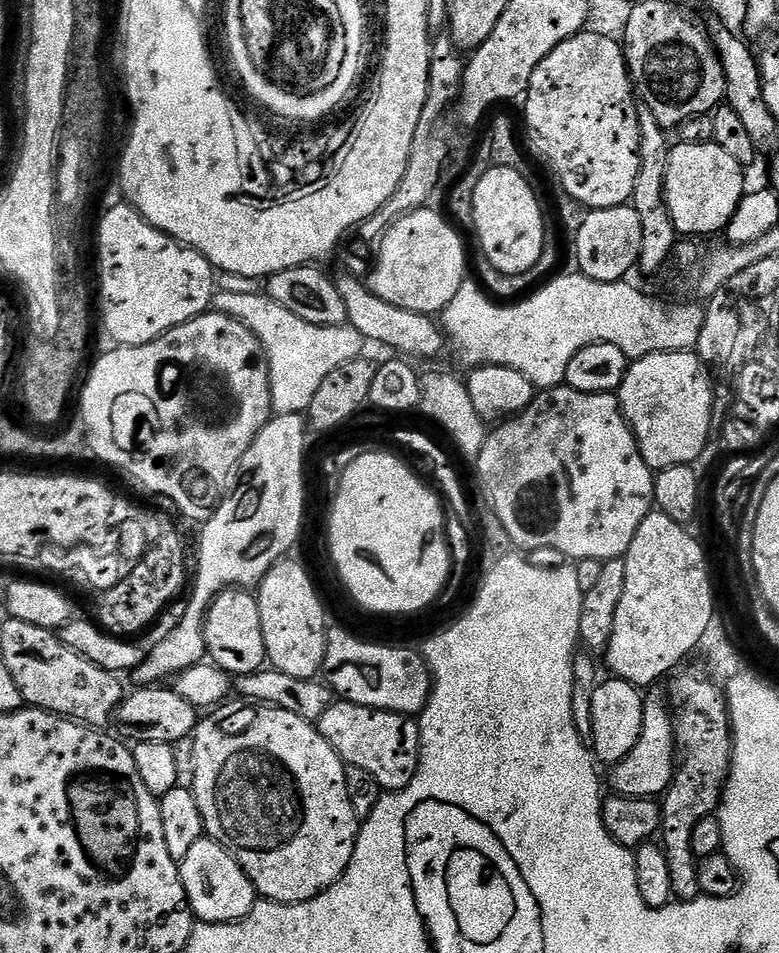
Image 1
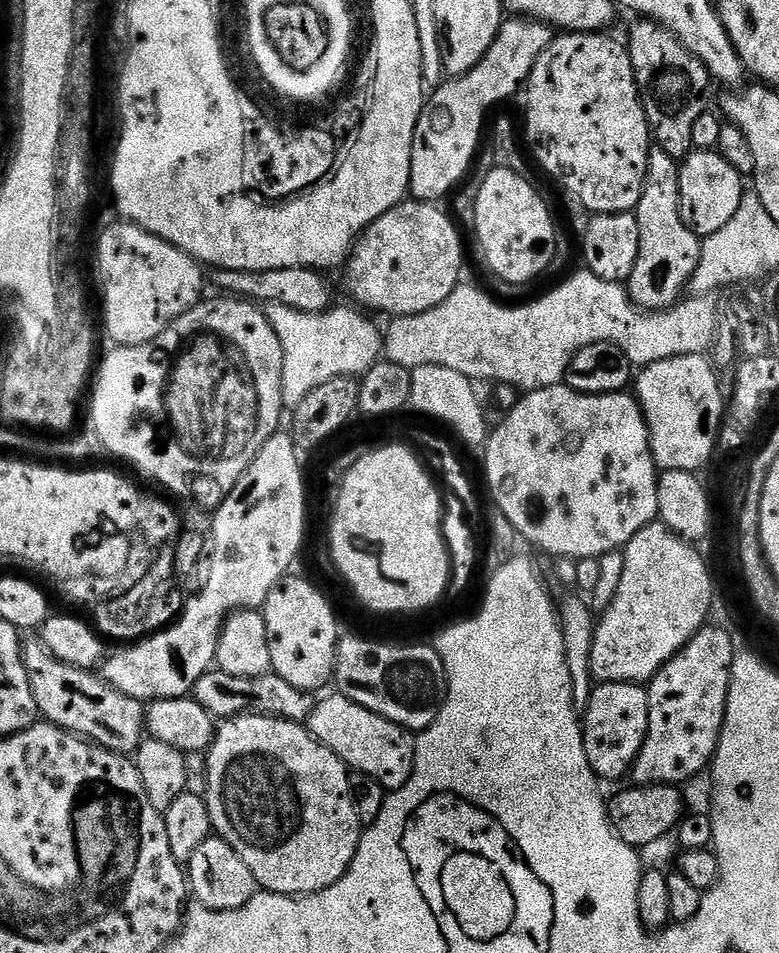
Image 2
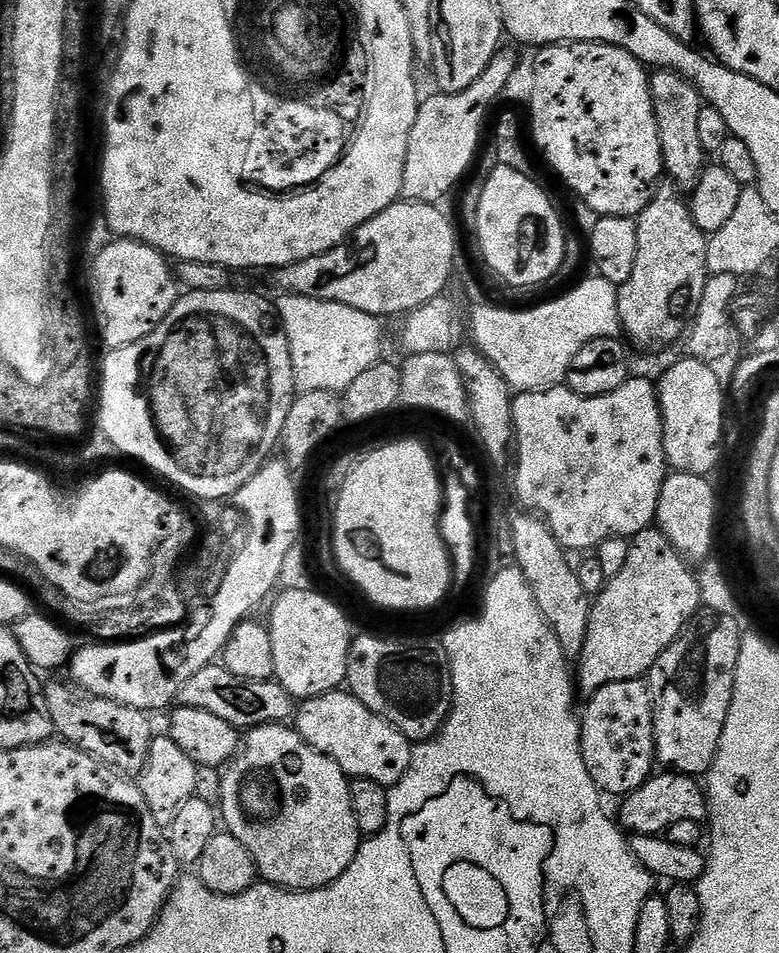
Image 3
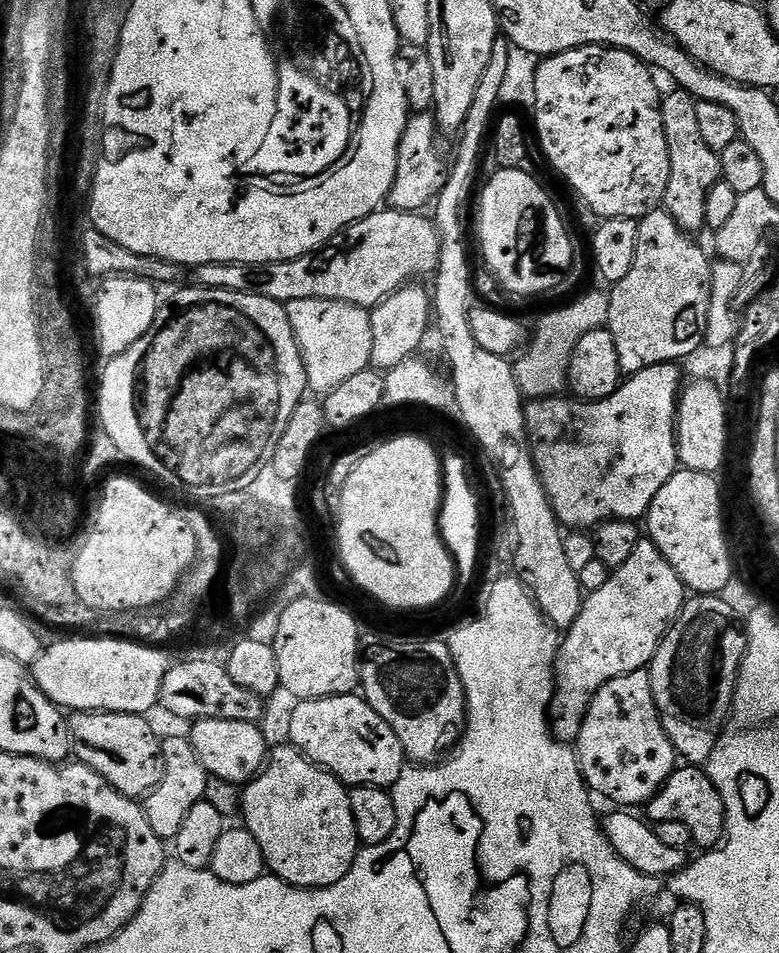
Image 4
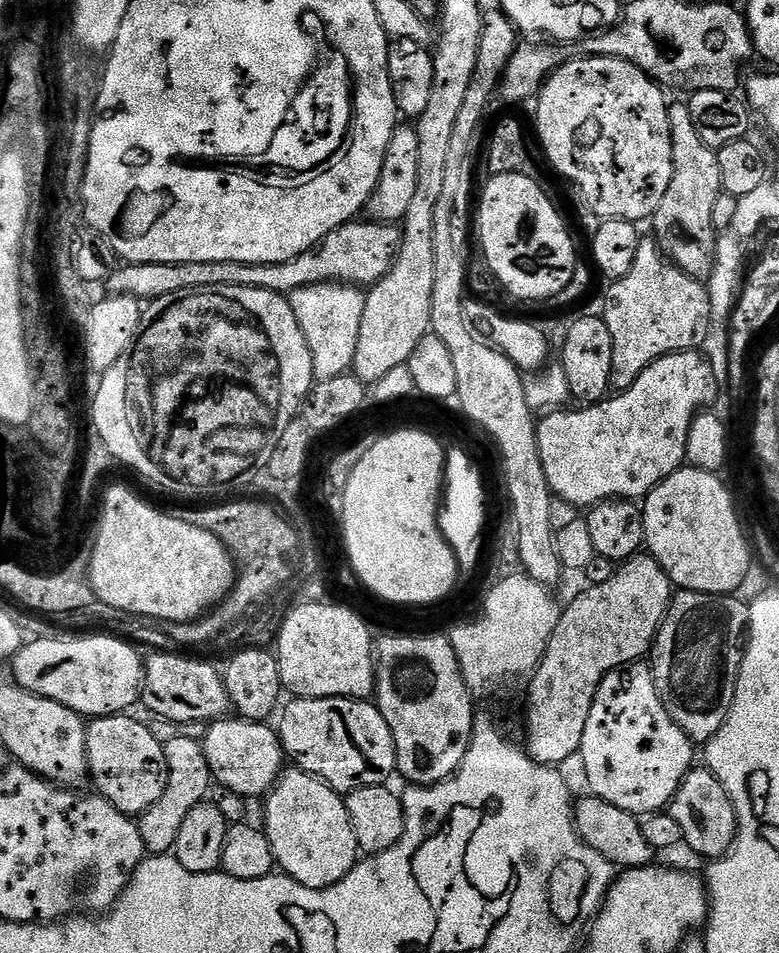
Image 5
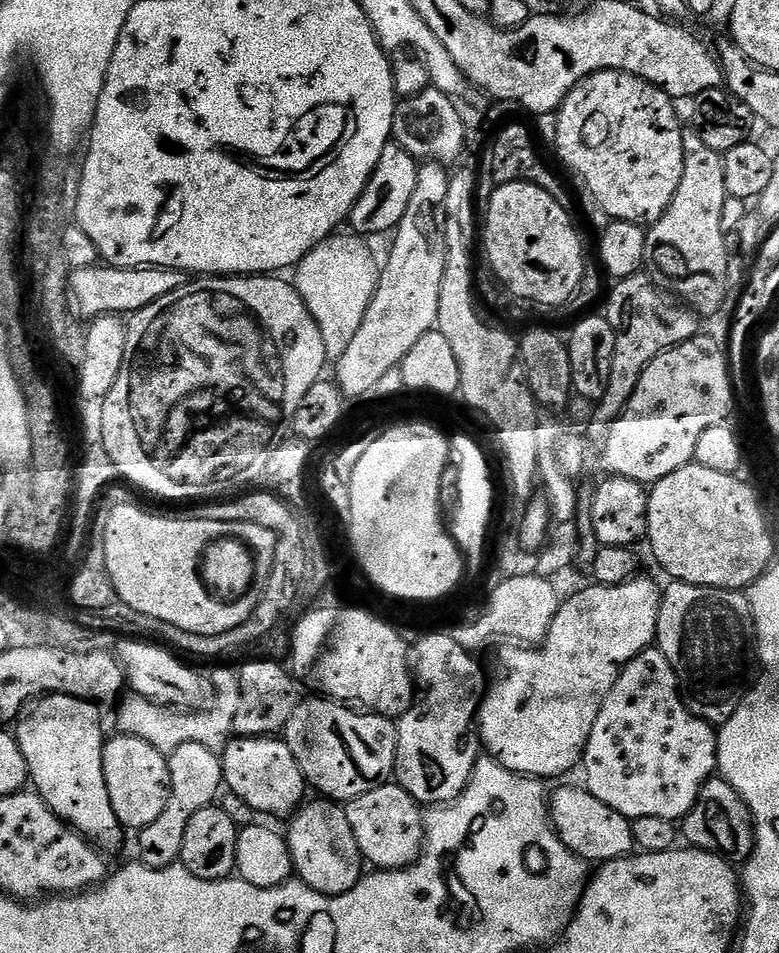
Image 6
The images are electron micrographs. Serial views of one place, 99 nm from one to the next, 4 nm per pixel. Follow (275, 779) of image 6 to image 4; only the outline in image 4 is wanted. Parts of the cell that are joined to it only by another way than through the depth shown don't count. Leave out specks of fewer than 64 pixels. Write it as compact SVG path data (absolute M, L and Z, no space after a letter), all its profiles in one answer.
M210 718L195 721L191 728L190 739L194 754L198 754L198 762L202 762L209 776L217 776L231 784L243 786L253 780L262 771L270 755L270 743L264 737L260 724Z

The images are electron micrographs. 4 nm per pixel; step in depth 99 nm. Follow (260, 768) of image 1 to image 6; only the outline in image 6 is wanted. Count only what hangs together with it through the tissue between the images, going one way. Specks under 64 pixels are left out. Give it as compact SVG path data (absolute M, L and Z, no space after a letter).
M327 798L315 799L309 799L291 817L292 825L286 828L292 867L295 875L306 886L318 890L324 896L341 896L365 875L366 861L358 850L358 838L354 838L354 830L350 830L350 818L346 818L344 808Z

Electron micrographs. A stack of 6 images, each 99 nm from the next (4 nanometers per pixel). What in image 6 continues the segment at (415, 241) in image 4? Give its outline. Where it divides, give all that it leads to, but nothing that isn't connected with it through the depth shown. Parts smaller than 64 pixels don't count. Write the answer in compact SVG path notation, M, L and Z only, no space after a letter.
M151 266L78 268L70 276L70 300L77 309L80 307L79 315L84 318L131 314L158 302L158 298L185 287L185 284L185 273L179 272L176 268L153 268Z

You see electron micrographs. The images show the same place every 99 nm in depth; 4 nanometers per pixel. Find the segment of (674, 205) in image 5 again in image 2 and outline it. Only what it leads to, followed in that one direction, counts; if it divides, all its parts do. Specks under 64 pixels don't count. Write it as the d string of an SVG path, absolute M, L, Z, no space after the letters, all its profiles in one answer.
M640 18L635 22L637 24L628 32L626 47L632 59L640 101L644 103L648 130L655 147L666 150L666 154L680 162L693 151L690 133L696 119L709 111L708 91L714 88L714 81L706 66L682 46L673 32L666 31L655 20Z

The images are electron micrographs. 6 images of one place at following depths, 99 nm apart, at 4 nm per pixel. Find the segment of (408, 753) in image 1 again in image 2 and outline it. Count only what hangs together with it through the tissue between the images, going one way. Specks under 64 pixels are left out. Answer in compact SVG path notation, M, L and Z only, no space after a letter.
M331 695L325 700L317 699L313 703L312 713L306 722L308 731L315 736L318 743L325 744L337 758L347 764L352 772L365 772L386 790L395 790L403 786L414 770L416 736L402 725L390 722L386 718L366 710L366 706L358 706L358 702L354 702L349 696Z

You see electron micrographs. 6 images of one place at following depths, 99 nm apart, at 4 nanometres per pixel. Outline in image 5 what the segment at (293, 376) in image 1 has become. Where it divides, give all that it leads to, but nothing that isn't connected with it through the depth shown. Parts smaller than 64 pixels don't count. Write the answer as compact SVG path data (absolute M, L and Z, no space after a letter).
M337 283L306 286L288 296L294 318L298 318L302 334L306 334L317 381L338 378L352 368L358 350L358 332L362 330L365 299L365 293L359 287Z

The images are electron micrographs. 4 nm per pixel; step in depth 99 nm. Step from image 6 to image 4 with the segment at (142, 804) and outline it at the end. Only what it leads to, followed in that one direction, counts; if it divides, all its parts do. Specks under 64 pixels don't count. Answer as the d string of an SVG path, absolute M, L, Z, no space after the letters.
M72 712L70 731L75 744L75 759L102 774L102 778L123 796L147 796L162 778L164 756L160 753L161 737L156 737L155 730L146 721L144 716L121 712Z

